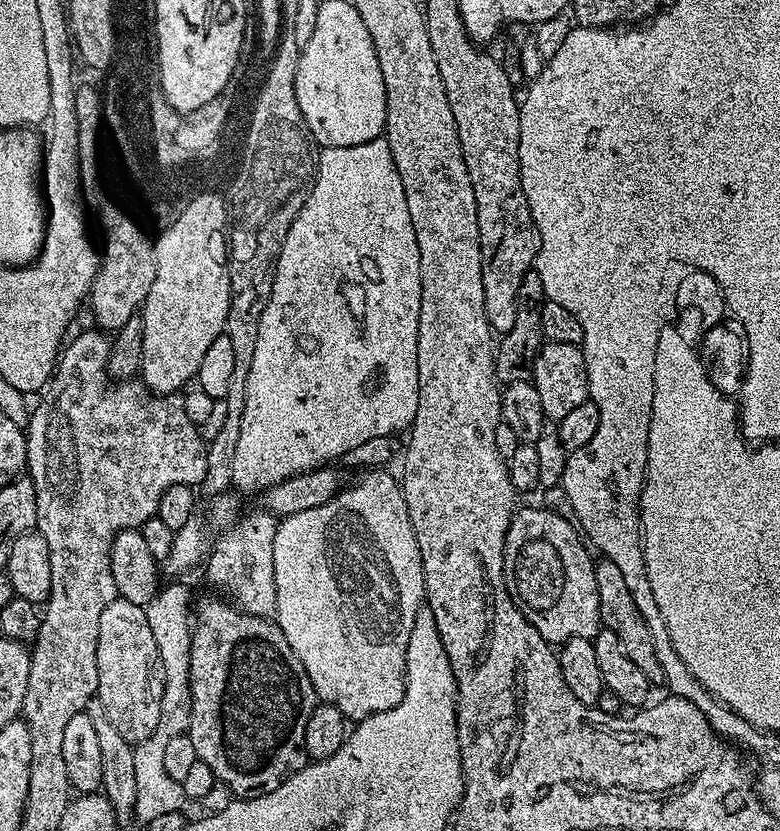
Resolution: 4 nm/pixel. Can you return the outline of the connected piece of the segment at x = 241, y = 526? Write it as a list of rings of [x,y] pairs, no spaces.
[[[251,514],[247,515],[215,541],[214,551],[206,560],[206,574],[214,574],[211,587],[229,592],[233,596],[229,597],[252,616],[272,618],[276,615],[272,587],[272,543],[276,526],[275,519],[256,520]]]

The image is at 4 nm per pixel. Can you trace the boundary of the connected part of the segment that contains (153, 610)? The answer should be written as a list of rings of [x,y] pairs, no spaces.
[[[172,584],[169,588],[161,587],[156,597],[146,606],[151,633],[157,643],[160,655],[160,671],[163,673],[162,710],[158,714],[158,723],[164,724],[164,732],[187,733],[190,718],[190,605],[192,596],[184,584]]]

